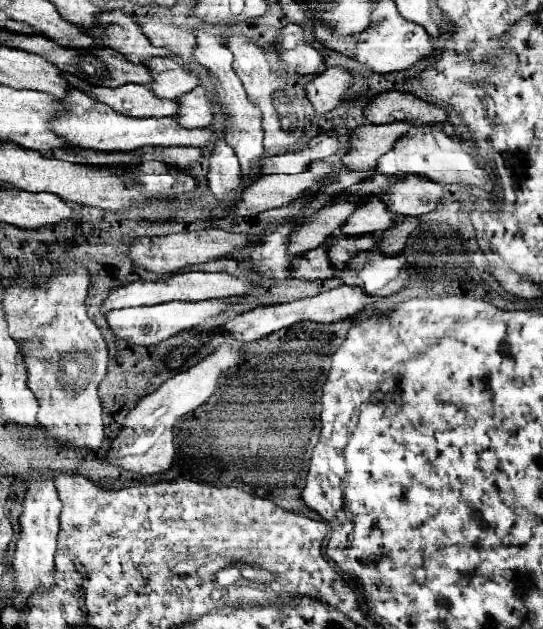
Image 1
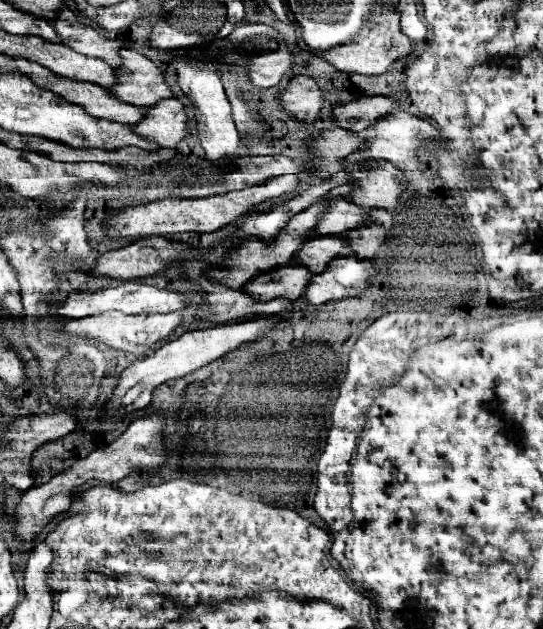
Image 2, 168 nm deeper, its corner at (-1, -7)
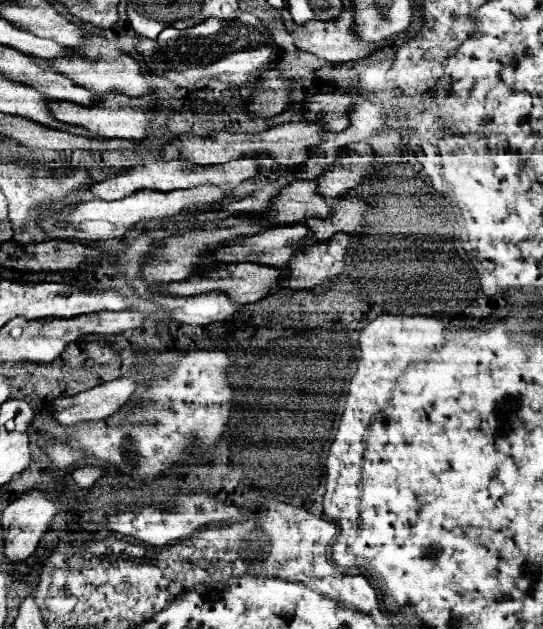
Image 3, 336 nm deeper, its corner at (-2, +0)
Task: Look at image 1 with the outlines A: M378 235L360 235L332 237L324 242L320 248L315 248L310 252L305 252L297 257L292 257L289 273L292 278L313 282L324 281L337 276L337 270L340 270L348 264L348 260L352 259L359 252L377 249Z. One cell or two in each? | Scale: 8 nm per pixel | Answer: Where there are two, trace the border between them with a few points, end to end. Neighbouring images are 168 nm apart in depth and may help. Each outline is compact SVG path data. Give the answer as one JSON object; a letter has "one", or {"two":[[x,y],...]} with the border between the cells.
{"A":{"two":[[323,245],[327,250],[329,263],[336,270]]}}

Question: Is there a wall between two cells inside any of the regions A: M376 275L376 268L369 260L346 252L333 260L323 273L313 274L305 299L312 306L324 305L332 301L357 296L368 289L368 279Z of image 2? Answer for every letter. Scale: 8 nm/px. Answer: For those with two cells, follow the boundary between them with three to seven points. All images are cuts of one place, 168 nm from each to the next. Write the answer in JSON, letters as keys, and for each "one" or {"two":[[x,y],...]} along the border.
{"A":"one"}

